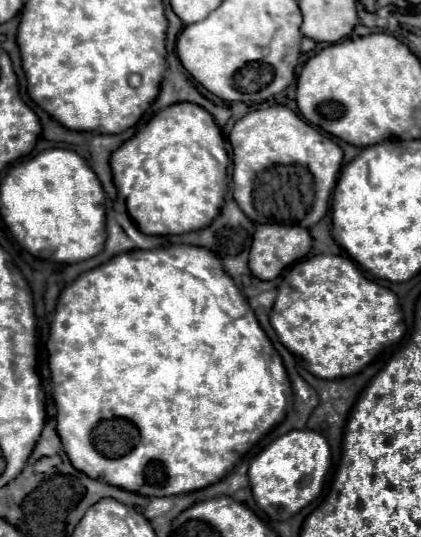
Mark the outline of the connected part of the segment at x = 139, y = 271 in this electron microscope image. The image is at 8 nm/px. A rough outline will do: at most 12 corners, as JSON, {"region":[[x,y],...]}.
{"region":[[205,247],[59,295],[73,467],[221,481],[285,417],[283,361]]}

